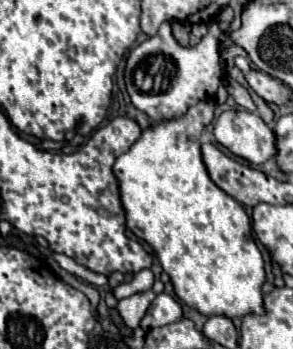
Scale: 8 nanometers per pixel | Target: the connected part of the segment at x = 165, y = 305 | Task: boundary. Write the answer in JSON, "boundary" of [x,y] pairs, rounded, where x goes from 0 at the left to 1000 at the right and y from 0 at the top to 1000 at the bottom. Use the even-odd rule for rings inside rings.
{"boundary":[[[539,842],[519,860],[498,905],[478,917],[478,940],[512,946],[512,940],[539,940],[539,934],[601,923],[614,911],[621,911],[621,877],[608,871],[608,860],[573,842]]]}

